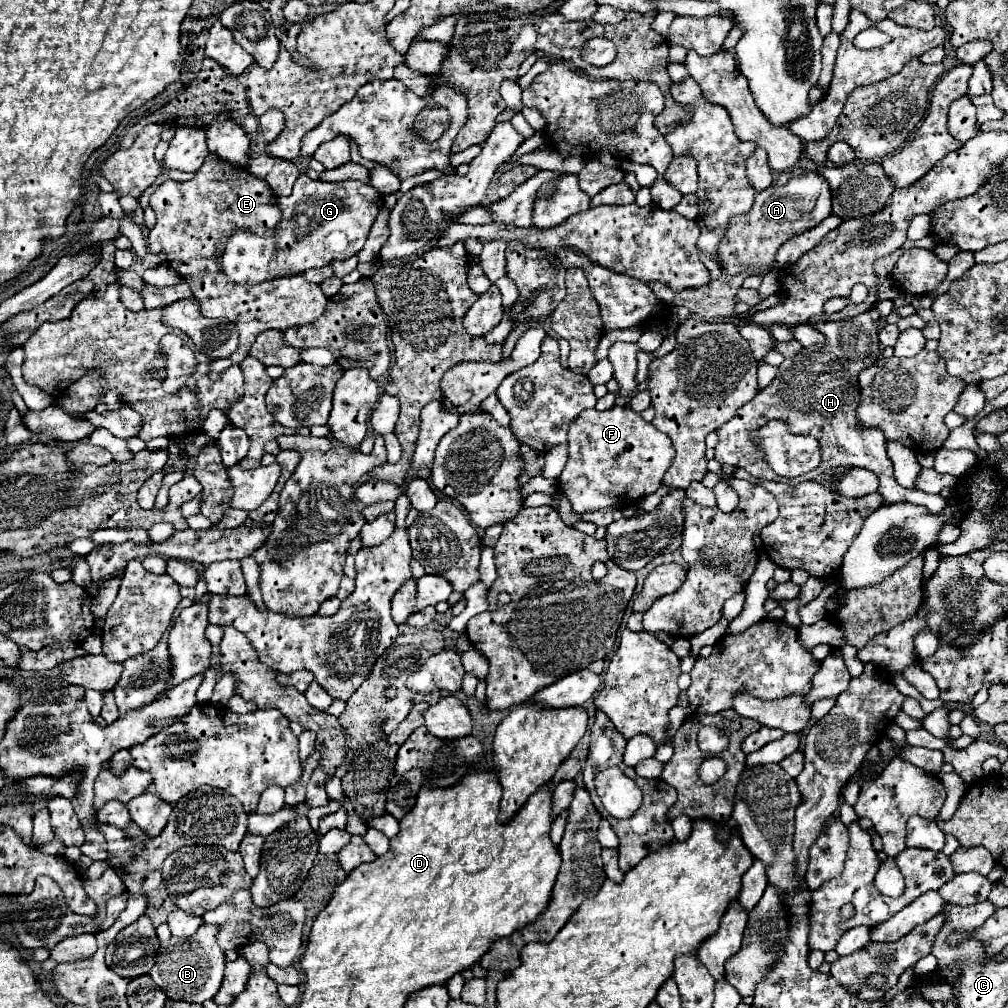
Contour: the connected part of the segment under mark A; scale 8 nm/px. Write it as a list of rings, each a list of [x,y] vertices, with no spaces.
[[[795,167],[785,171],[767,187],[763,193],[757,193],[753,207],[729,219],[725,237],[719,241],[717,259],[727,275],[739,275],[749,267],[769,267],[775,261],[775,253],[779,247],[795,235],[801,235],[815,225],[819,225],[825,217],[831,215],[831,189],[827,179],[815,171]]]

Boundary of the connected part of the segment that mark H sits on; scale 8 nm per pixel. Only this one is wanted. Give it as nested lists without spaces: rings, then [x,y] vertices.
[[[869,309],[857,317],[841,321],[809,321],[819,333],[823,333],[823,345],[811,345],[801,349],[793,359],[785,359],[777,367],[777,375],[771,385],[759,391],[747,405],[743,405],[731,421],[719,427],[719,443],[715,447],[715,457],[719,463],[729,463],[749,471],[753,477],[769,481],[787,481],[779,477],[769,463],[763,459],[763,453],[755,447],[751,433],[755,427],[767,425],[771,419],[781,419],[787,423],[793,435],[811,435],[821,443],[821,463],[815,473],[825,473],[837,467],[861,467],[873,471],[879,477],[879,493],[885,503],[915,503],[925,505],[931,513],[941,513],[945,499],[941,495],[917,493],[901,487],[891,469],[891,459],[887,457],[883,431],[877,427],[863,427],[857,421],[859,405],[859,385],[857,377],[863,369],[873,365],[879,359],[881,343],[877,337],[879,331],[879,313]]]

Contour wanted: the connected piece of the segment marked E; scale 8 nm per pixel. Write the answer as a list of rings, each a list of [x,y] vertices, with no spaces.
[[[207,155],[207,161],[203,163],[203,167],[197,171],[195,179],[187,181],[187,183],[179,183],[179,181],[171,181],[167,179],[165,183],[161,183],[153,195],[151,195],[151,207],[157,215],[157,223],[155,227],[149,231],[147,243],[151,253],[167,253],[169,265],[181,273],[181,277],[187,281],[187,275],[193,275],[189,281],[195,279],[195,299],[201,305],[201,313],[203,317],[223,317],[223,319],[231,319],[237,329],[239,329],[239,349],[235,351],[235,357],[231,357],[233,363],[241,363],[243,357],[249,355],[251,345],[255,343],[257,335],[267,331],[267,329],[279,329],[279,331],[287,331],[289,327],[295,325],[307,325],[311,321],[315,321],[315,317],[319,317],[323,313],[323,307],[327,303],[327,297],[323,295],[321,287],[317,283],[307,281],[303,275],[287,275],[287,277],[277,277],[273,281],[265,281],[259,285],[239,285],[233,283],[221,269],[219,265],[213,261],[213,257],[217,253],[225,251],[227,239],[237,231],[251,231],[257,235],[271,235],[275,231],[275,227],[281,221],[281,209],[279,205],[273,201],[277,195],[271,191],[269,183],[251,175],[247,171],[247,167],[237,167],[231,165],[223,159],[219,159],[217,155]]]

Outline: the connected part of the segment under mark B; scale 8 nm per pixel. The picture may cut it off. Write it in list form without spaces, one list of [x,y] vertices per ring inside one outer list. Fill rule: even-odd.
[[[203,923],[191,937],[183,939],[171,937],[169,941],[161,943],[161,949],[155,957],[155,965],[149,975],[157,983],[157,987],[167,993],[169,999],[203,1003],[215,997],[223,981],[223,969],[225,969],[225,951],[221,951],[217,945],[219,929],[221,929],[219,925]]]

